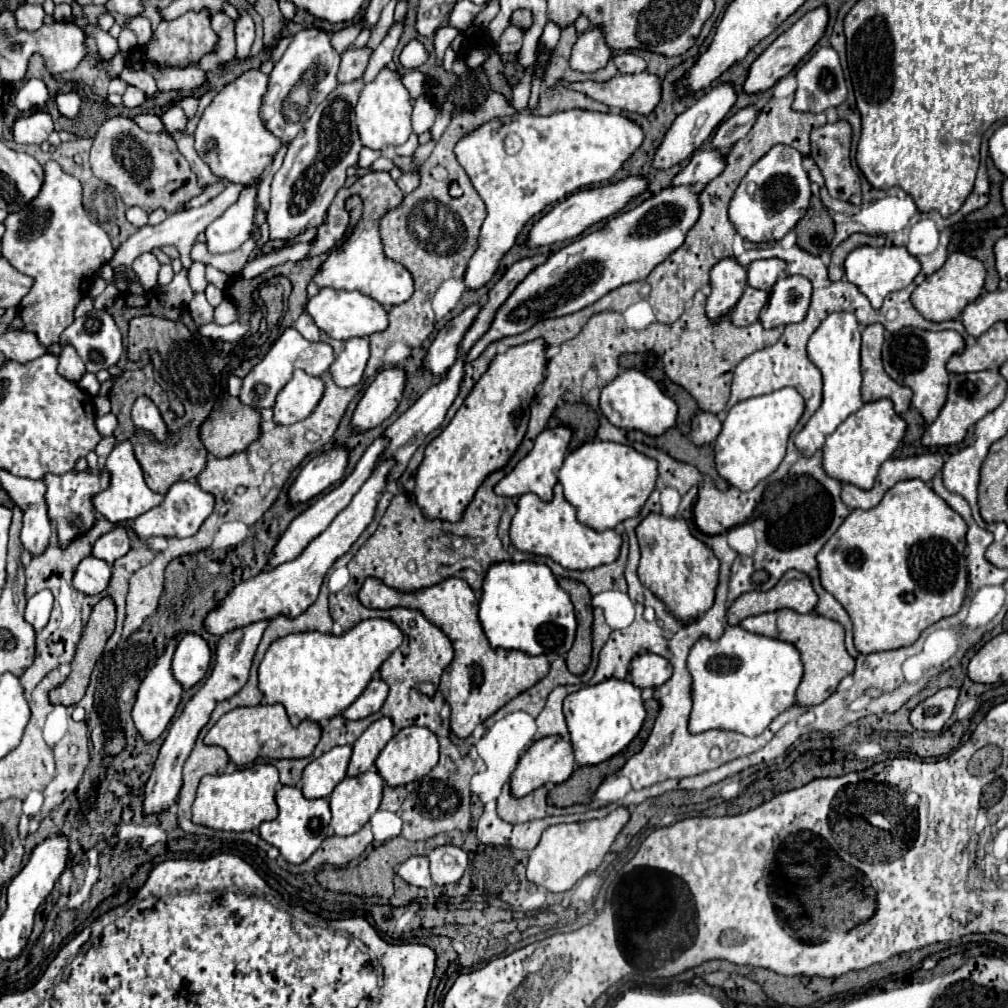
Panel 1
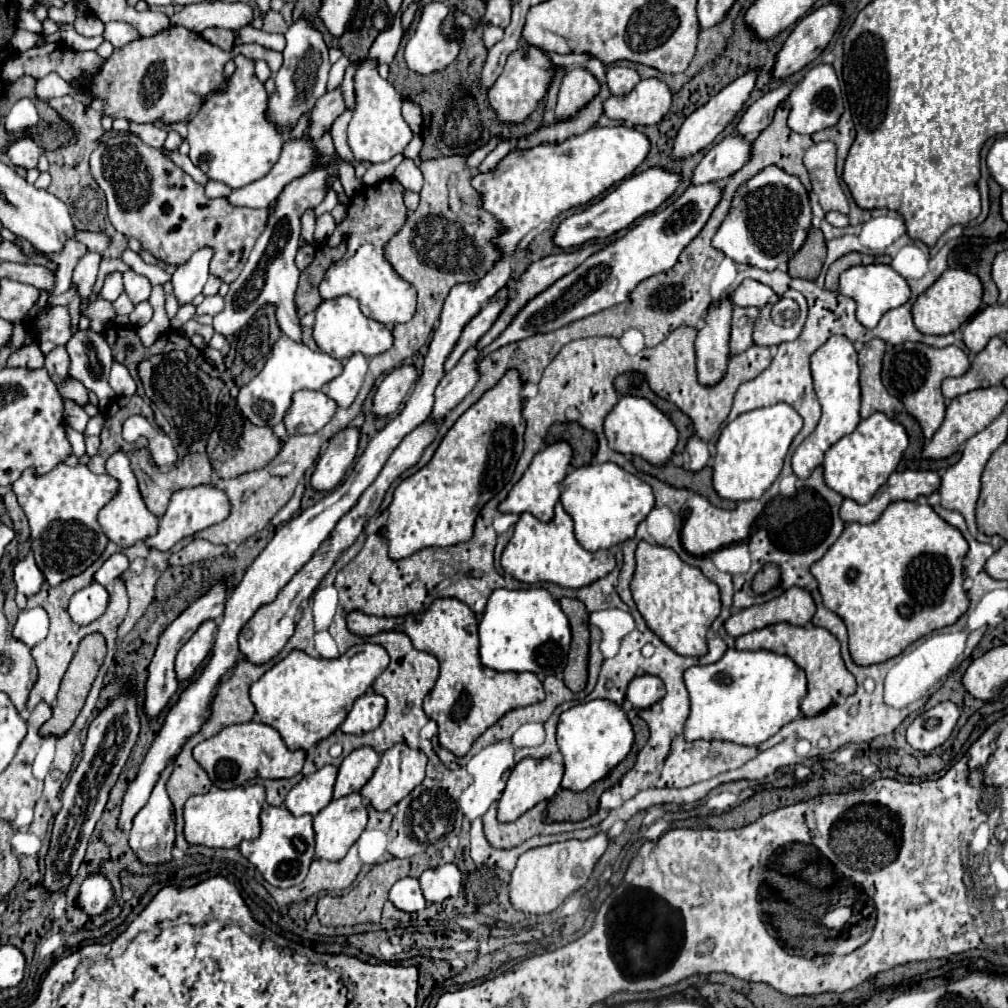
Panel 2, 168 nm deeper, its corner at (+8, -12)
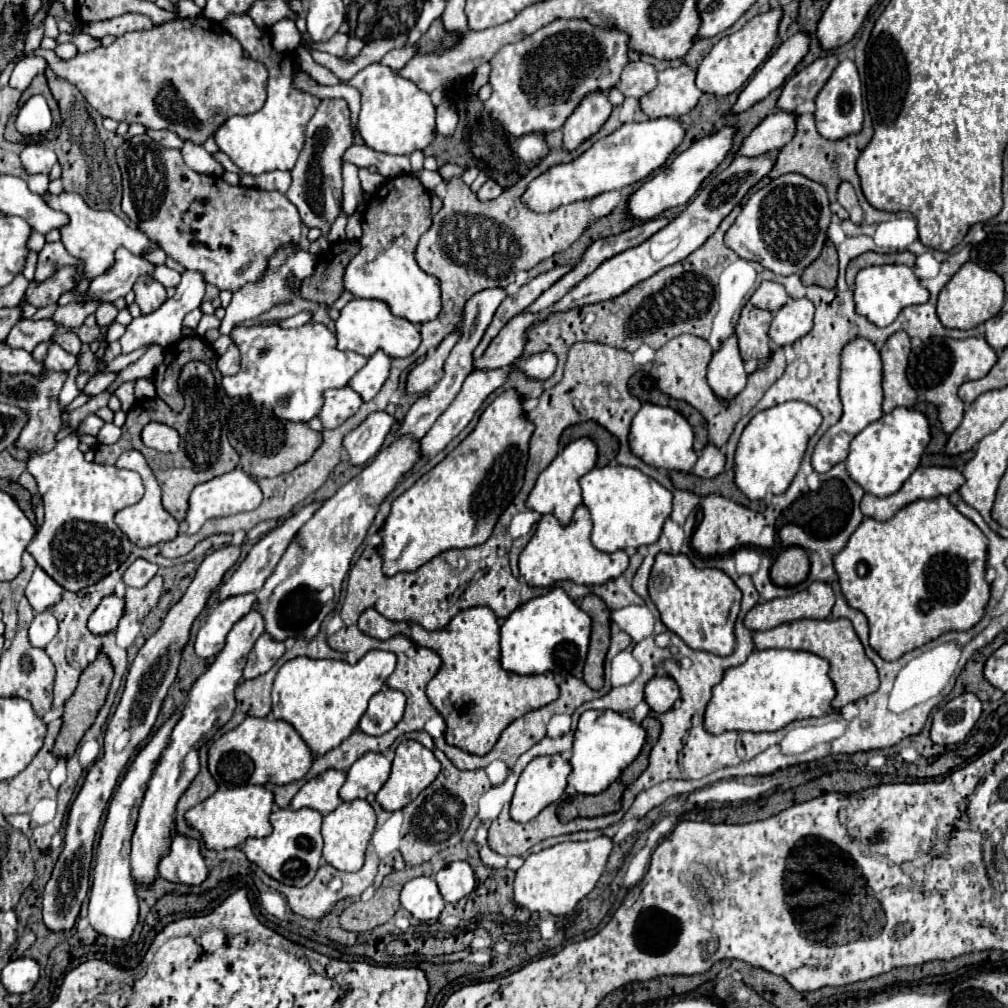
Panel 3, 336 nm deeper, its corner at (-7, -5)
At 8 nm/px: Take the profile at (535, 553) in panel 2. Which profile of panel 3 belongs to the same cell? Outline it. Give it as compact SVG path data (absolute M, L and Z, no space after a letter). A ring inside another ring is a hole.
M584 505L574 511L572 523L562 527L554 515L542 515L536 533L520 555L520 575L530 587L550 587L558 581L572 581L576 585L602 585L620 577L628 567L628 555L624 551L602 553L590 541L590 513Z

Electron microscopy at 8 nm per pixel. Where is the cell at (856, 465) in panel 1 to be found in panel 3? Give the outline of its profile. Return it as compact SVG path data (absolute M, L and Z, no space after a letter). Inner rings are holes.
M898 407L882 419L870 423L852 439L846 469L866 493L872 493L876 497L888 497L896 493L904 485L904 481L916 471L928 443L930 423L926 415L914 409Z

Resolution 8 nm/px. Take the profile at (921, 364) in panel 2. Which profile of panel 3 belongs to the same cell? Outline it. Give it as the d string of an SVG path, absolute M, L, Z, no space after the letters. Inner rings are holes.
M932 337L922 347L912 349L910 365L908 365L908 381L926 401L938 407L938 415L946 433L952 433L962 417L964 403L958 397L958 387L966 381L974 381L984 377L998 361L996 351L986 343L984 337L968 337L968 339L950 339L950 337Z

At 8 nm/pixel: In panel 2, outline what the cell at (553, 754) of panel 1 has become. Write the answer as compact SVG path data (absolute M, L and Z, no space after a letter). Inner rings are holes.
M523 758L519 764L515 764L515 768L513 768L509 780L507 780L503 796L499 800L497 818L501 822L513 822L523 812L527 812L529 808L533 808L537 802L551 800L555 796L555 792L559 790L559 786L561 786L563 770L565 770L563 764L553 762L551 758Z

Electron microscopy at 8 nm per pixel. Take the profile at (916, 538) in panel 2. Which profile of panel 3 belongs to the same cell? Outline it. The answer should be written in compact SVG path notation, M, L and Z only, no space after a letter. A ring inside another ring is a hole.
M936 497L914 501L888 521L866 517L848 545L834 557L834 569L850 607L862 611L870 623L870 647L884 659L896 661L904 653L926 645L948 631L968 631L986 613L990 585L986 583L986 535L948 501Z

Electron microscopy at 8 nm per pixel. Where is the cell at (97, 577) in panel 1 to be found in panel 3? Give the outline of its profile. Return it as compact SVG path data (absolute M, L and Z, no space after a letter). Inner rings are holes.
M110 595L102 599L98 609L88 619L88 629L92 635L106 635L118 627L118 621L124 613L124 599L118 595Z

